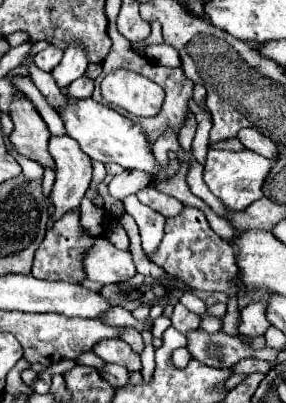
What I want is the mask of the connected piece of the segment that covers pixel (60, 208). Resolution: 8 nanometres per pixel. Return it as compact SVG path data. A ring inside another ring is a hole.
M52 135L48 141L48 151L56 161L56 181L52 187L54 219L62 217L66 211L80 205L90 179L92 179L92 159L80 151L80 145L72 137Z

